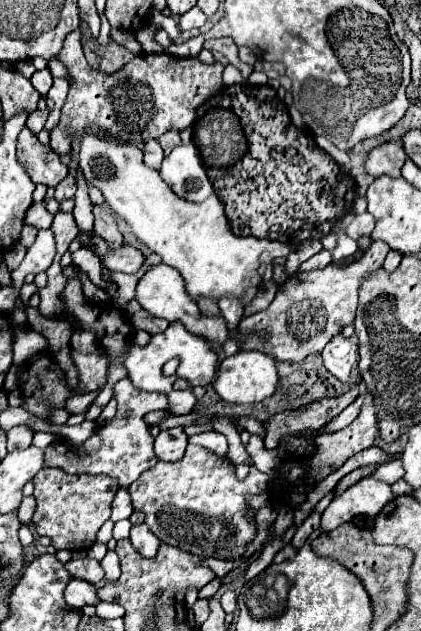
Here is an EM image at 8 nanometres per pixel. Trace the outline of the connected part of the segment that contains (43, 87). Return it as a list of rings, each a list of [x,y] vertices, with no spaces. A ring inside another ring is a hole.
[[[44,69],[44,71],[36,71],[36,73],[32,75],[32,79],[30,79],[30,81],[34,83],[36,91],[38,91],[40,95],[44,95],[44,97],[46,97],[48,89],[52,87],[52,73],[50,73],[50,69]]]

